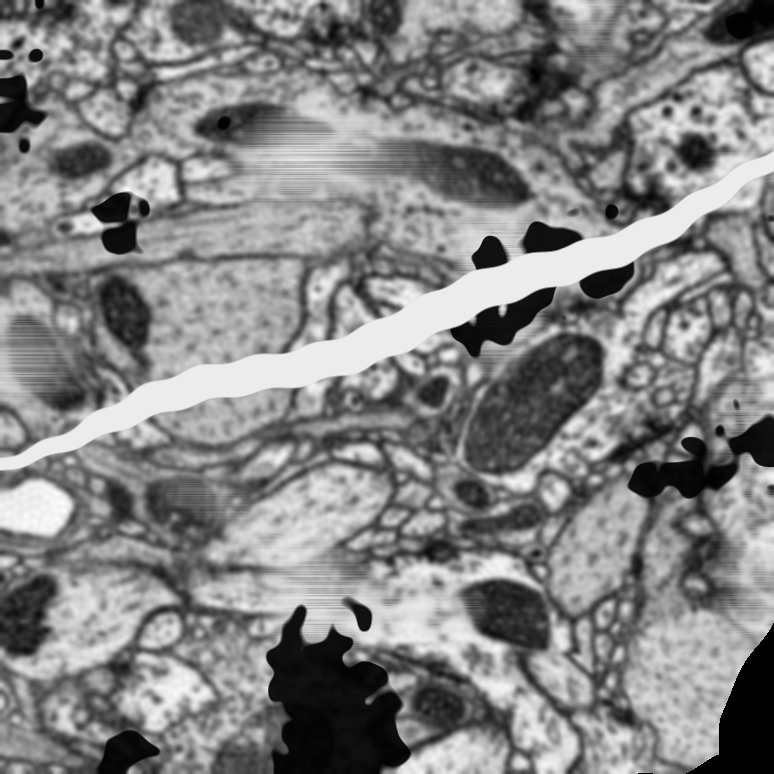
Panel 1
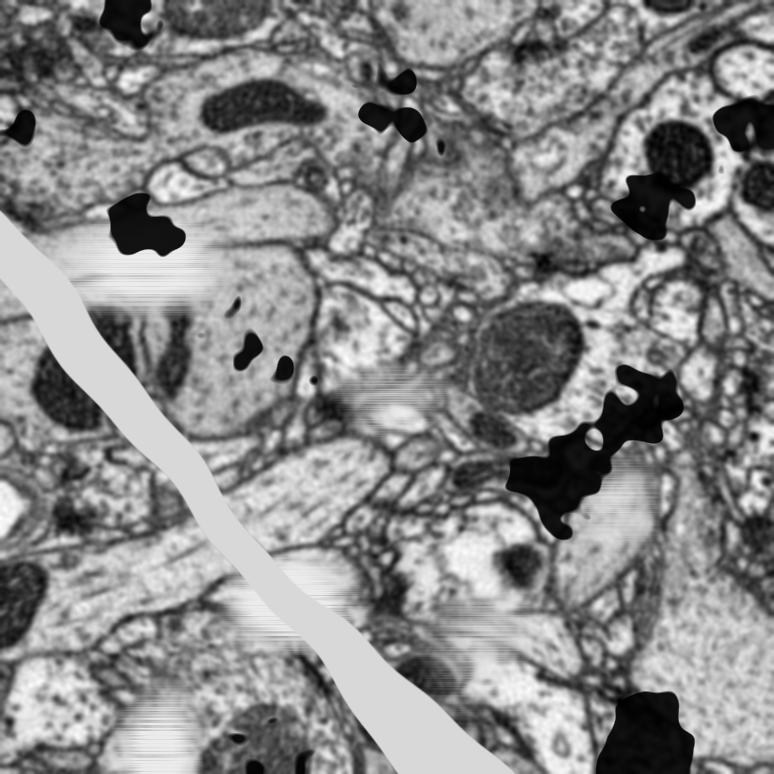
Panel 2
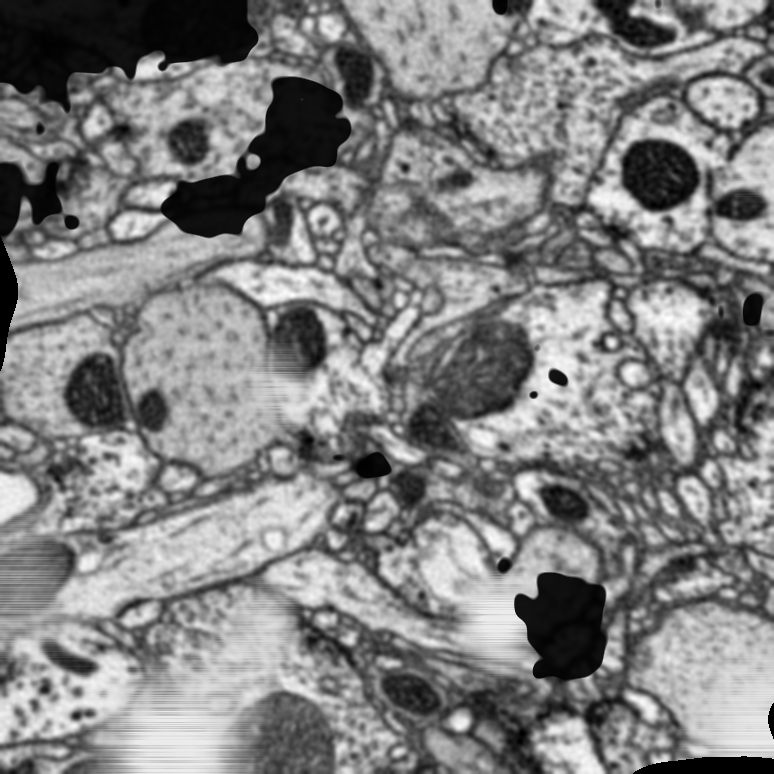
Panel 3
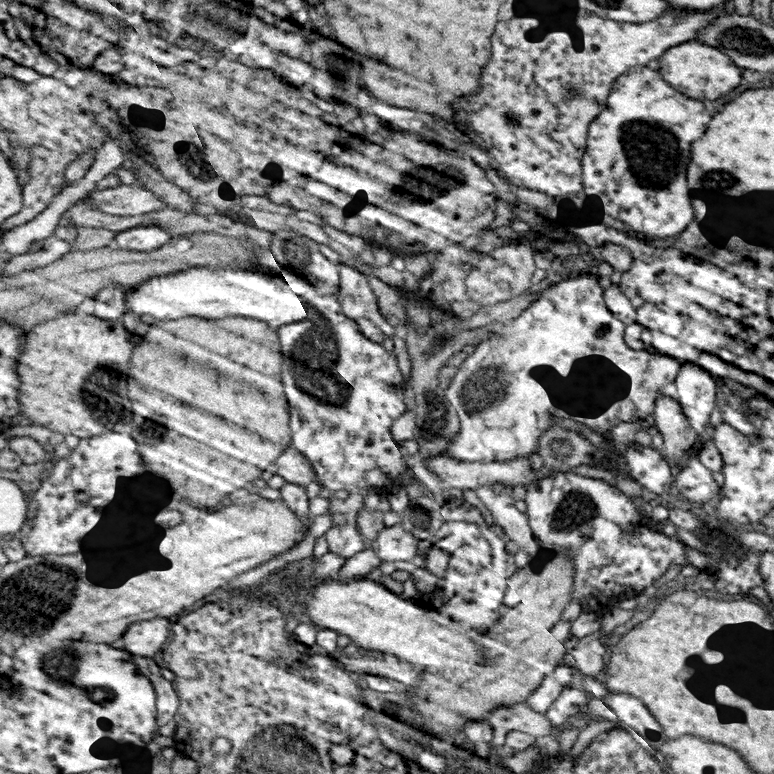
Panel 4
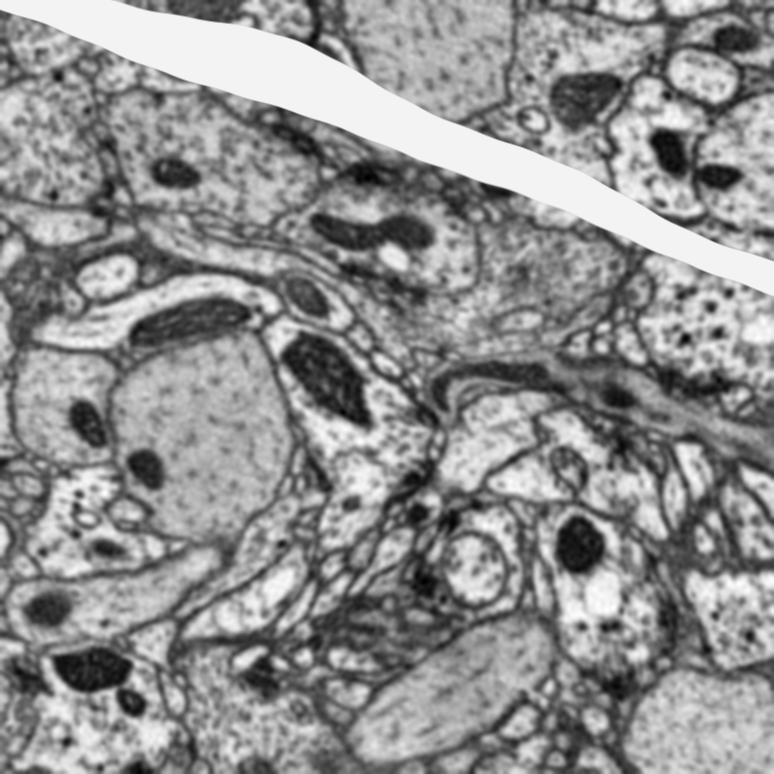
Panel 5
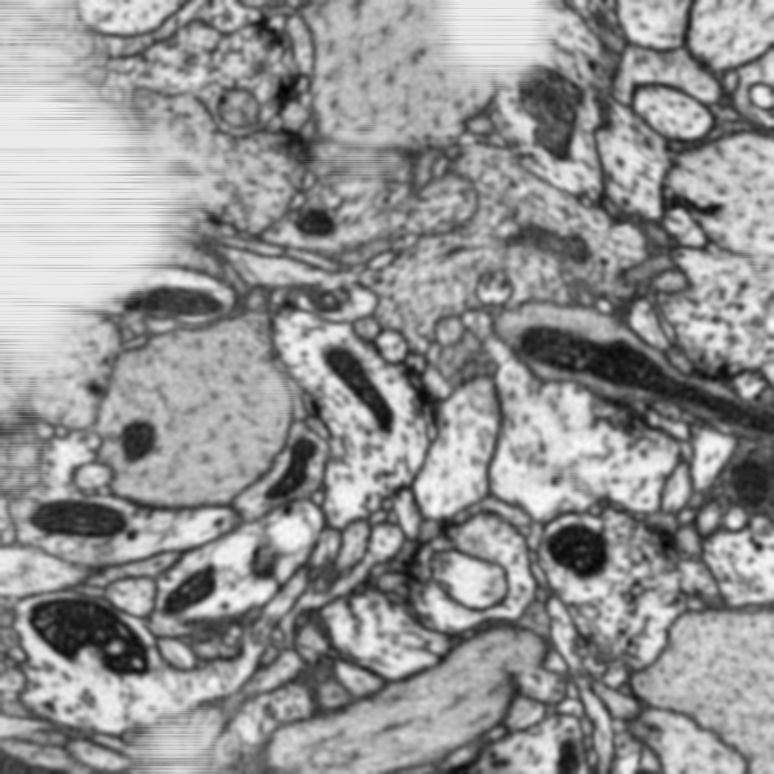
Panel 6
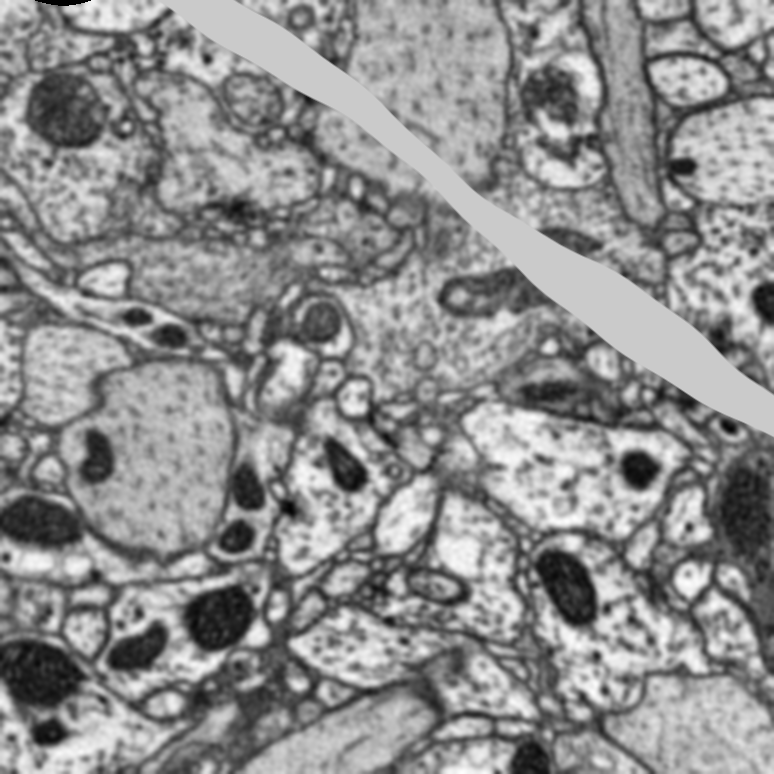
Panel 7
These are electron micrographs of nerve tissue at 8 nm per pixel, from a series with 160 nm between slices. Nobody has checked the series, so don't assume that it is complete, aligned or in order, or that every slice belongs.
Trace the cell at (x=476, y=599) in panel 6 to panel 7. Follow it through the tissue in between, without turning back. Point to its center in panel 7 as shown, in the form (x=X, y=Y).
(x=439, y=588)

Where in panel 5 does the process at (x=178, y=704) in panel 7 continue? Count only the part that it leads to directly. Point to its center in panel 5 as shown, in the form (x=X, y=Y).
(x=177, y=700)

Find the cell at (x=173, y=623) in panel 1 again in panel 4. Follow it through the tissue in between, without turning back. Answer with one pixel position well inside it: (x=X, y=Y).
(x=147, y=638)

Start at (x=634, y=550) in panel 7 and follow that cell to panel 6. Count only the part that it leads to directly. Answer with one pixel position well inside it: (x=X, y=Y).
(x=677, y=490)

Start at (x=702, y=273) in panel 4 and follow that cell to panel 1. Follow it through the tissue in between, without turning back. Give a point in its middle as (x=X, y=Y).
(x=688, y=331)

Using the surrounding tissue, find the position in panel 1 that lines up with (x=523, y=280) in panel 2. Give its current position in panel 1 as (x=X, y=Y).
(x=544, y=324)

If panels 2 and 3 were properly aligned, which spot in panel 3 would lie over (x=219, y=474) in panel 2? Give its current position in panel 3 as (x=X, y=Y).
(x=213, y=485)

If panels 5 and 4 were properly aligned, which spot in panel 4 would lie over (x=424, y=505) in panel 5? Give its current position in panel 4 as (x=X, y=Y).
(x=414, y=517)

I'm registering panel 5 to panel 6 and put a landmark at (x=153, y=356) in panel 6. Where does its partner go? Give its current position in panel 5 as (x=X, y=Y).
(x=143, y=396)

